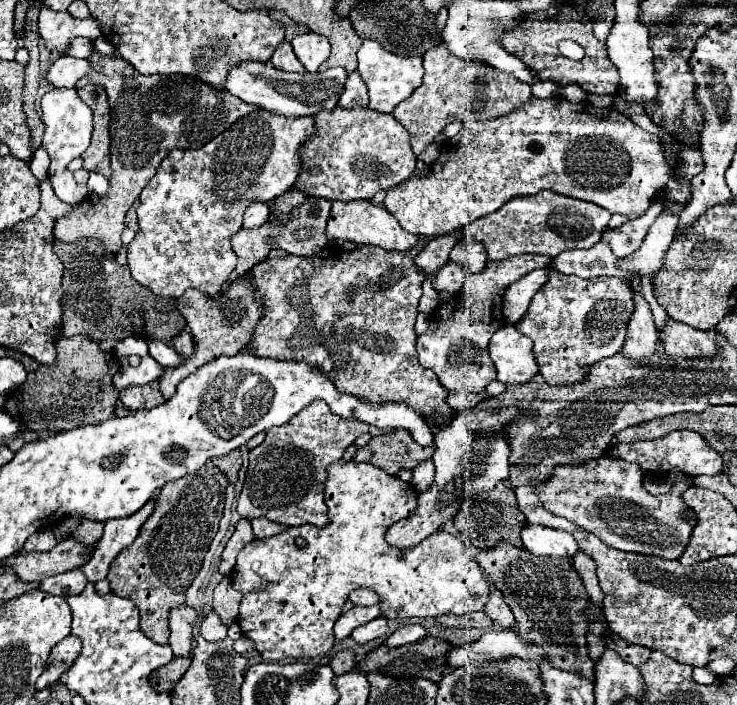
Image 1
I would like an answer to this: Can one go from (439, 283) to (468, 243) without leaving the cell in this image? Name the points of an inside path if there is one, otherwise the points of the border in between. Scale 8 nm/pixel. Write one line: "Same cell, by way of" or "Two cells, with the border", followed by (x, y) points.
Two cells, with the border (449, 262), (461, 265), (466, 270), (466, 274), (468, 274), (469, 276)

